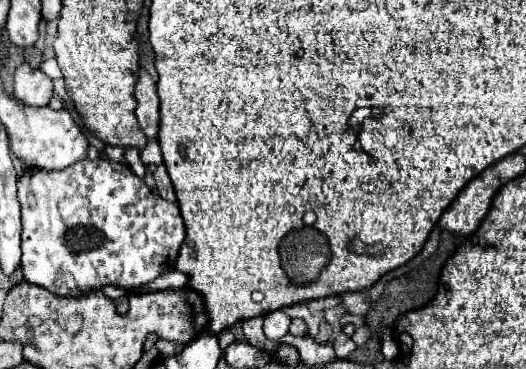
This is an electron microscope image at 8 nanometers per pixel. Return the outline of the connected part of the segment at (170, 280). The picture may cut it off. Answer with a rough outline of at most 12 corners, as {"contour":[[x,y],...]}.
{"contour":[[177,269],[163,273],[151,285],[143,285],[139,293],[163,289],[181,289],[187,275]]}

